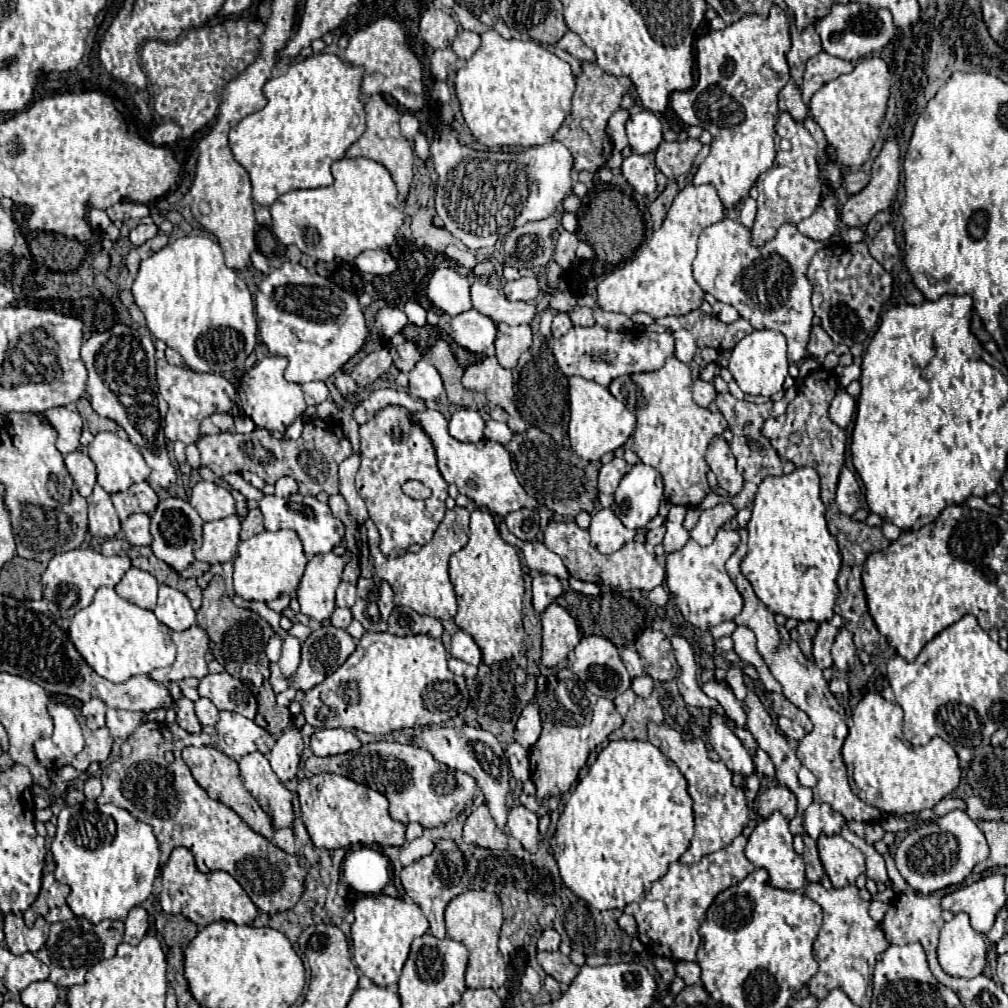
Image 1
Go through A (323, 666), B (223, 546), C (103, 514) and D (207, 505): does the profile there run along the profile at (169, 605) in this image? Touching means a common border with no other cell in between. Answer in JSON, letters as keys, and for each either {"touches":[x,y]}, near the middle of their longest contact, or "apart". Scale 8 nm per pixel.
{"A":"apart","B":"apart","C":"apart","D":"apart"}

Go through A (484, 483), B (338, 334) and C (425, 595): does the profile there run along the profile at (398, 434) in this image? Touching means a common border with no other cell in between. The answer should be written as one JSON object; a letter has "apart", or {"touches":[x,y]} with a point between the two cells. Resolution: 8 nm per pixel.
{"A":{"touches":[432,446]},"B":"apart","C":{"touches":[380,541]}}

